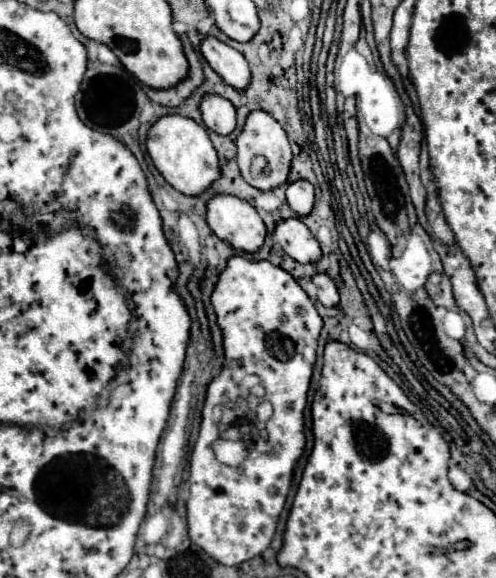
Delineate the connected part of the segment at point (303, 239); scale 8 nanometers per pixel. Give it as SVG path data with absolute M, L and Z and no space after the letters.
M287 218L279 222L279 226L273 230L273 242L277 242L285 254L301 264L317 262L321 258L319 242L299 218Z

